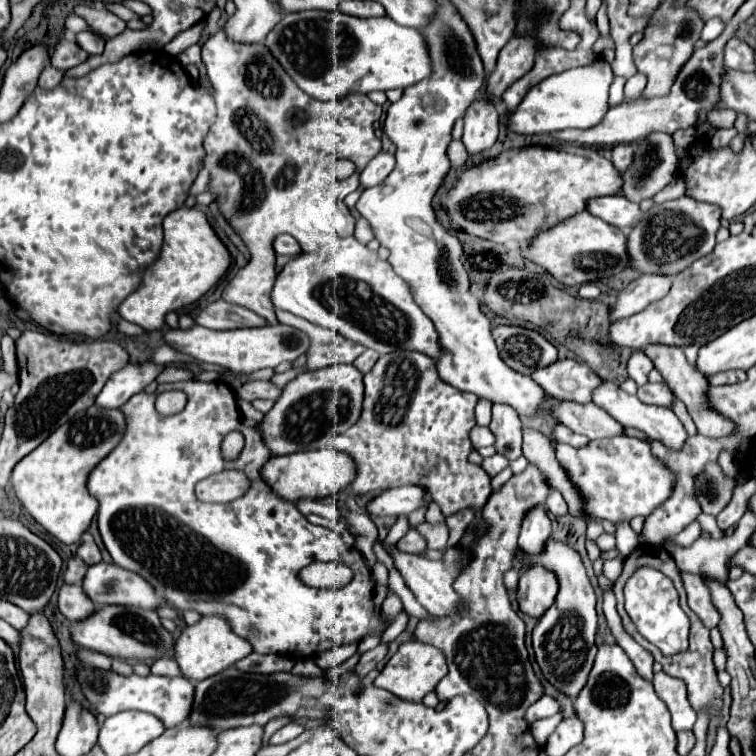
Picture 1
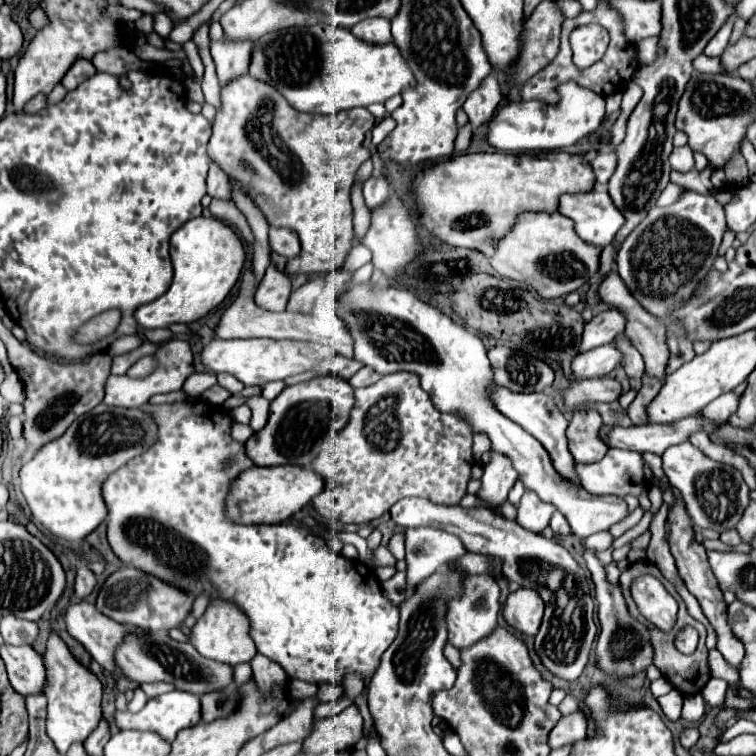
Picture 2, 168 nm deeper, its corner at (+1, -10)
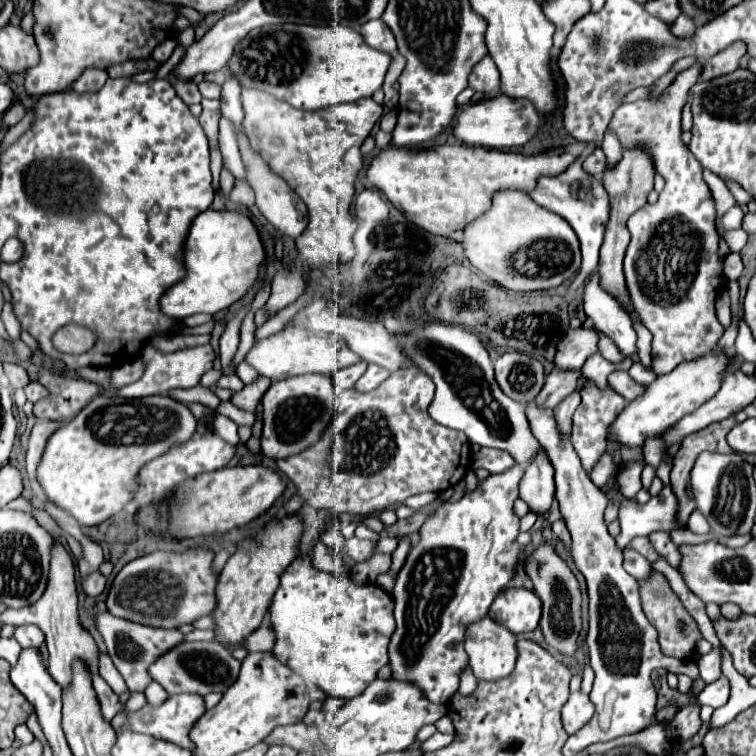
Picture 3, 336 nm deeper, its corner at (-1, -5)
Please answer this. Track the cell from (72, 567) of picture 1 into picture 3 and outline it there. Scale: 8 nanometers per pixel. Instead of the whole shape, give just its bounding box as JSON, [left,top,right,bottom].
[82,572,106,596]

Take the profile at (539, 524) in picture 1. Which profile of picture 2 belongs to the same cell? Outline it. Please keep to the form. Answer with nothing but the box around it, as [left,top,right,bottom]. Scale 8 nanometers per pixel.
[516,491,556,533]

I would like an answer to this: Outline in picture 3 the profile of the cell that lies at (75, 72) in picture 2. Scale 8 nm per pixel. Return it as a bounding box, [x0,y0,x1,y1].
[72,68,108,94]

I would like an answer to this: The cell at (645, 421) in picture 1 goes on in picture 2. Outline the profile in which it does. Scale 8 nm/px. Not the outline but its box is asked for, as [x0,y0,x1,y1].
[662,441,748,533]

